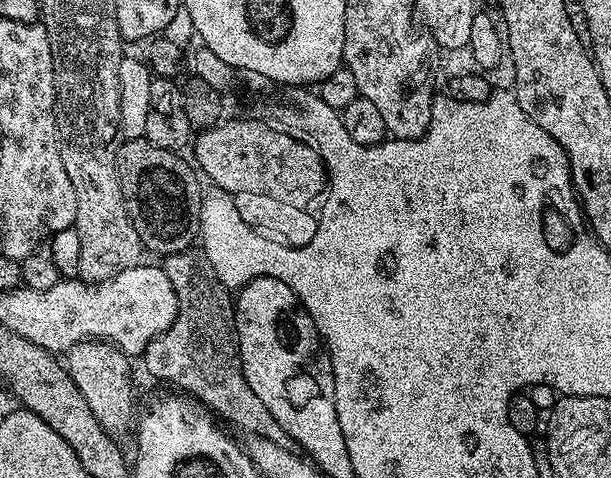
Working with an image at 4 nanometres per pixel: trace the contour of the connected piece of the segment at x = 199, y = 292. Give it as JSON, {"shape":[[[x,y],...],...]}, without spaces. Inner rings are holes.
{"shape":[[[202,252],[172,253],[164,261],[167,262],[162,262],[161,268],[169,275],[173,291],[177,291],[179,310],[169,331],[153,339],[141,355],[144,367],[157,380],[168,381],[184,389],[179,391],[206,407],[216,418],[224,417],[229,424],[236,425],[243,434],[264,437],[286,446],[289,441],[287,432],[279,426],[277,419],[273,419],[273,415],[269,415],[269,407],[253,395],[253,387],[249,387],[243,374],[232,294],[217,279]]]}

